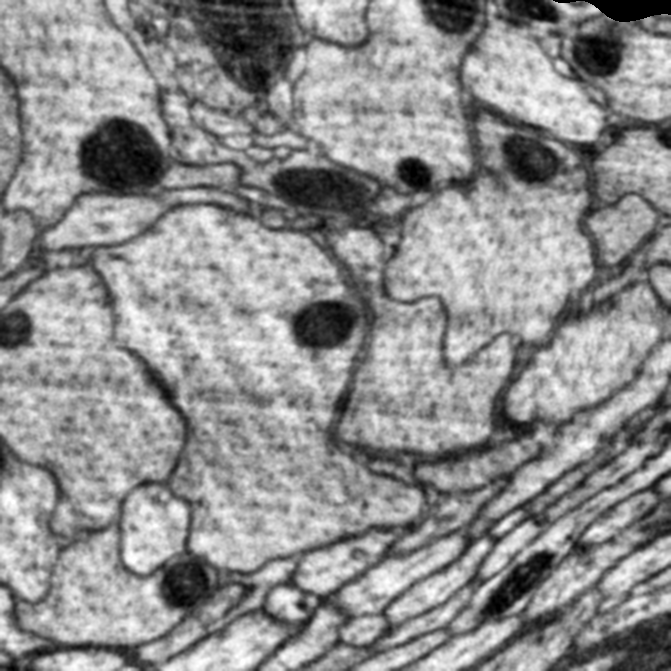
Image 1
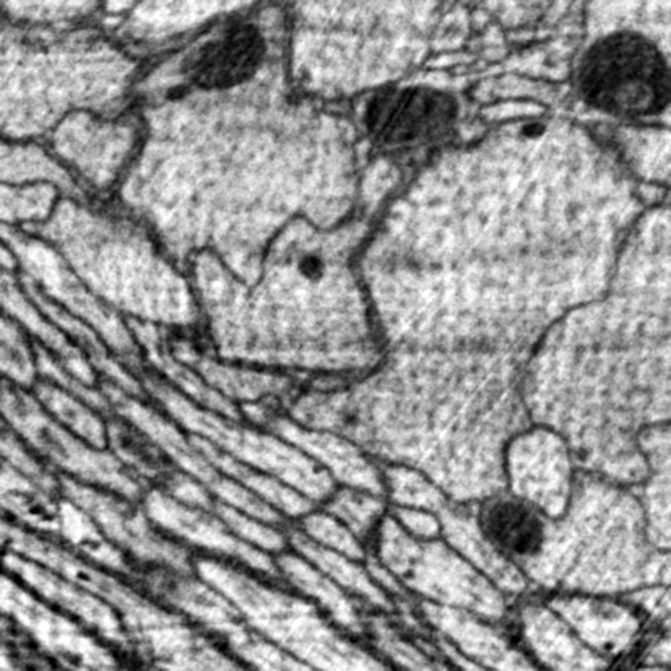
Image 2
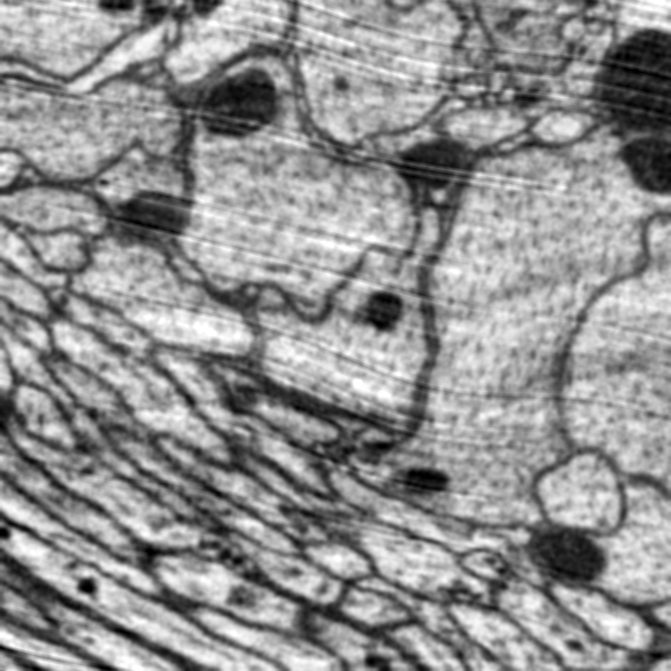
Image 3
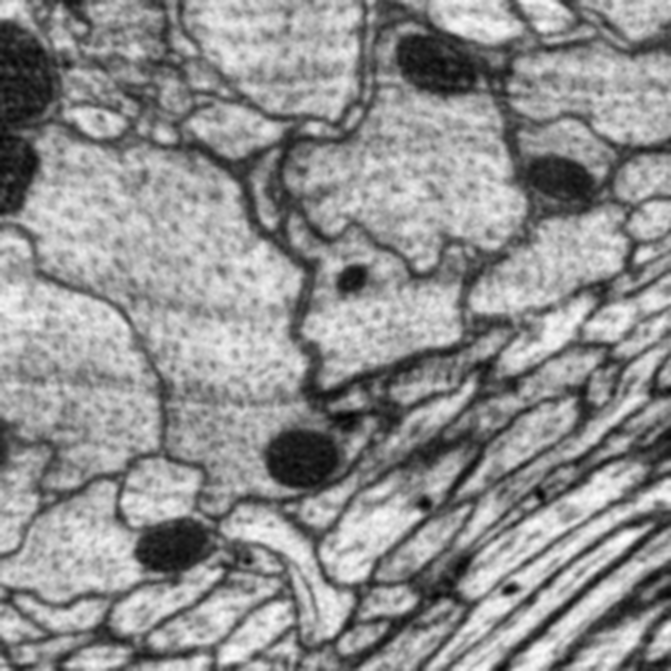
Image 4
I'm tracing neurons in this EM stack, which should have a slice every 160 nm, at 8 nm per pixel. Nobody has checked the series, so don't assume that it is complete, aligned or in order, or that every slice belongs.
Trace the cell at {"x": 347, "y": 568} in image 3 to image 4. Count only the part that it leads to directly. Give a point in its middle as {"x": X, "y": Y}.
{"x": 420, "y": 548}

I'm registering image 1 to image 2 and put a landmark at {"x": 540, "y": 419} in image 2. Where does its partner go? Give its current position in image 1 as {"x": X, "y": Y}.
{"x": 161, "y": 464}

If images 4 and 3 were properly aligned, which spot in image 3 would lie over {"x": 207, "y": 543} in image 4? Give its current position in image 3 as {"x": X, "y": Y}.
{"x": 535, "y": 543}

